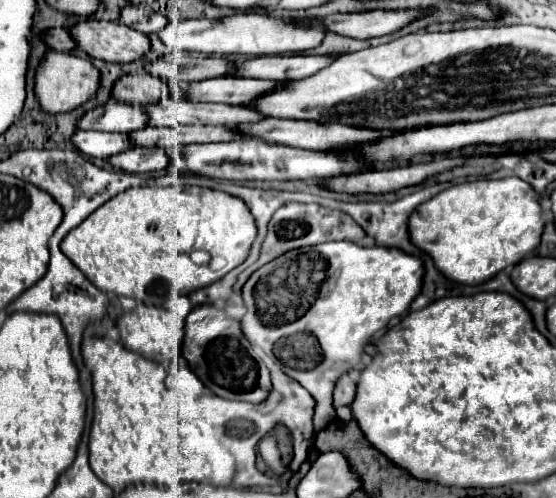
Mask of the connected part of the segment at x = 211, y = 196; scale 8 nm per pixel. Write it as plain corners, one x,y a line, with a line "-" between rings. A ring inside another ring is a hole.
183,185
183,187
131,187
129,191
123,191
121,195
115,195
109,203
101,205
97,211
93,211
93,215
89,215
79,227
75,227
63,241
61,241
61,251
73,261
73,265
77,265
85,277
95,285
99,287
101,291
105,293
113,293
117,297
133,297
145,305
155,305
155,307
161,307
165,305
167,299
175,297
175,295
191,295
193,291
197,289
203,289
203,287
209,287
213,285
215,281
219,281
221,277
225,277
229,271
233,271
235,267
239,267
249,251
251,251
251,245
257,237
257,225
255,225
255,219
247,207
245,201
241,201
239,197
233,197
229,193
223,193
223,191
213,191
213,189
203,189
203,187
193,187
193,185
-
193,251
207,251
211,257
221,257
225,259
225,267
219,269
219,271
211,271
207,265
195,265
191,261
191,253

